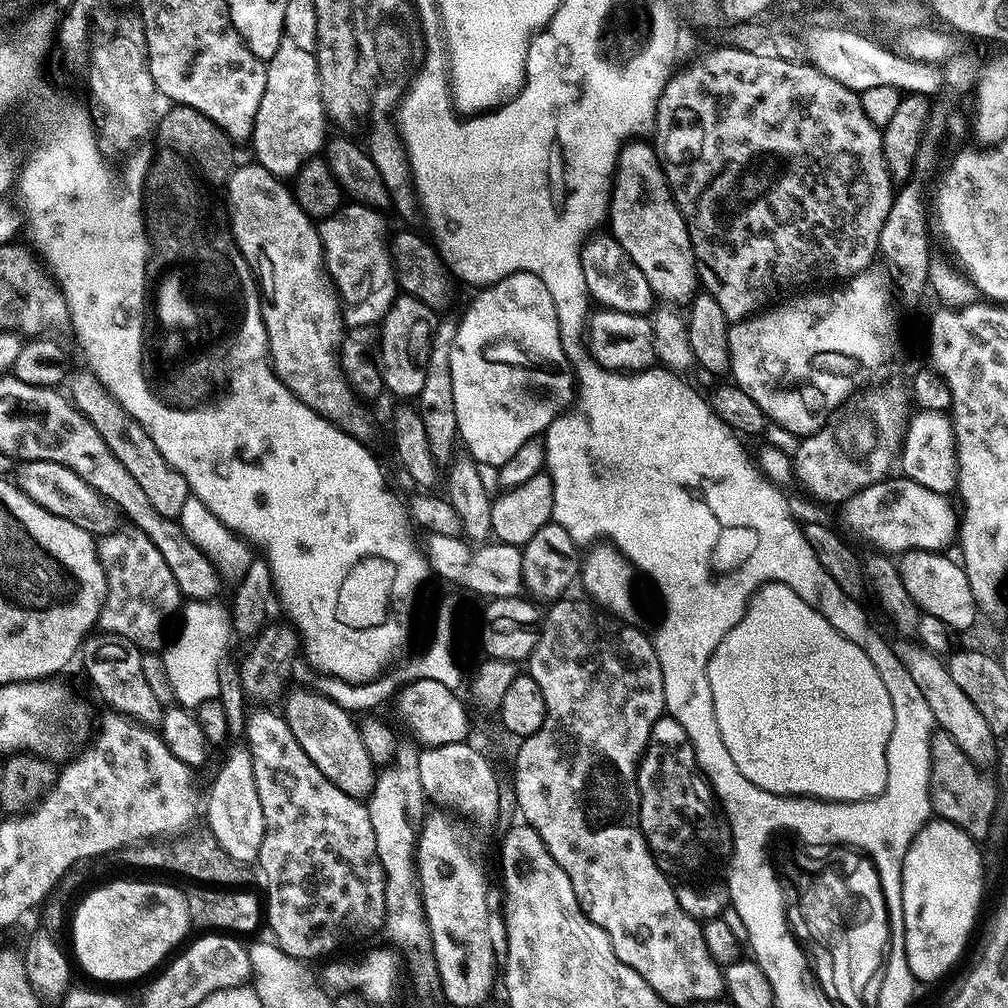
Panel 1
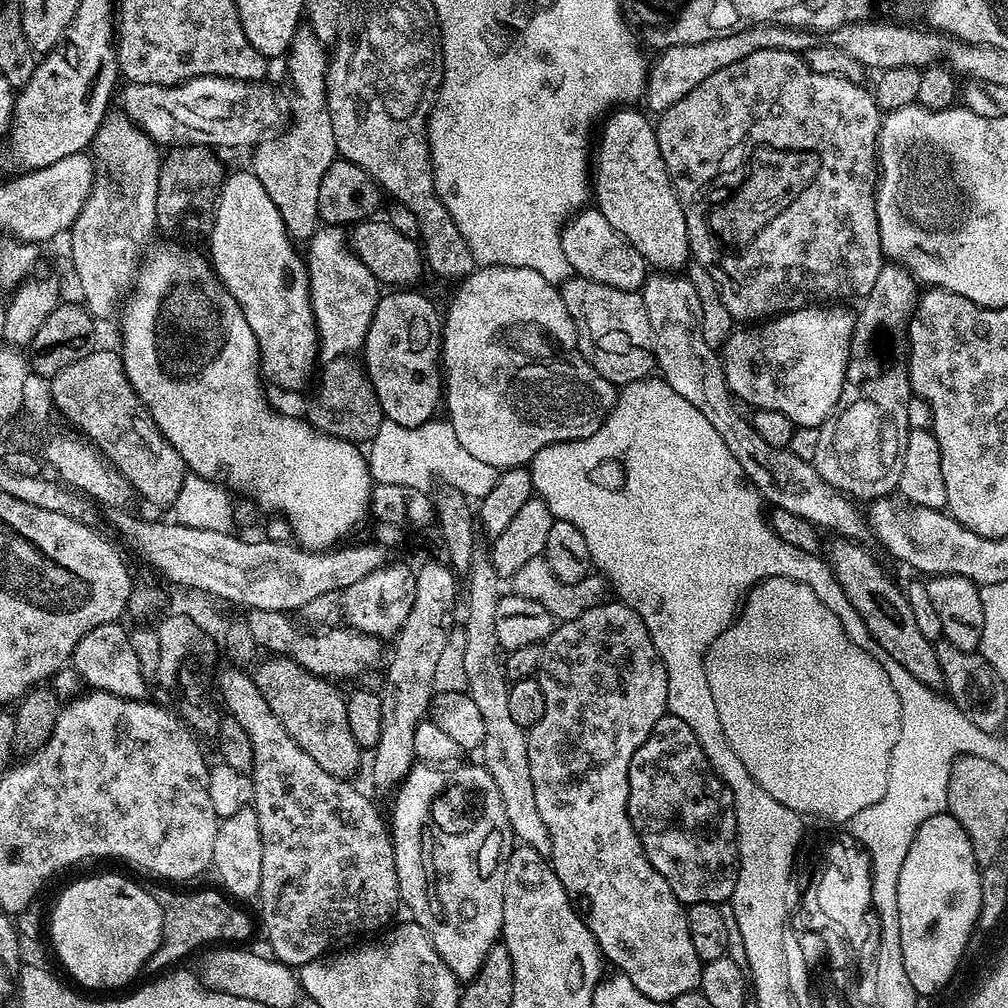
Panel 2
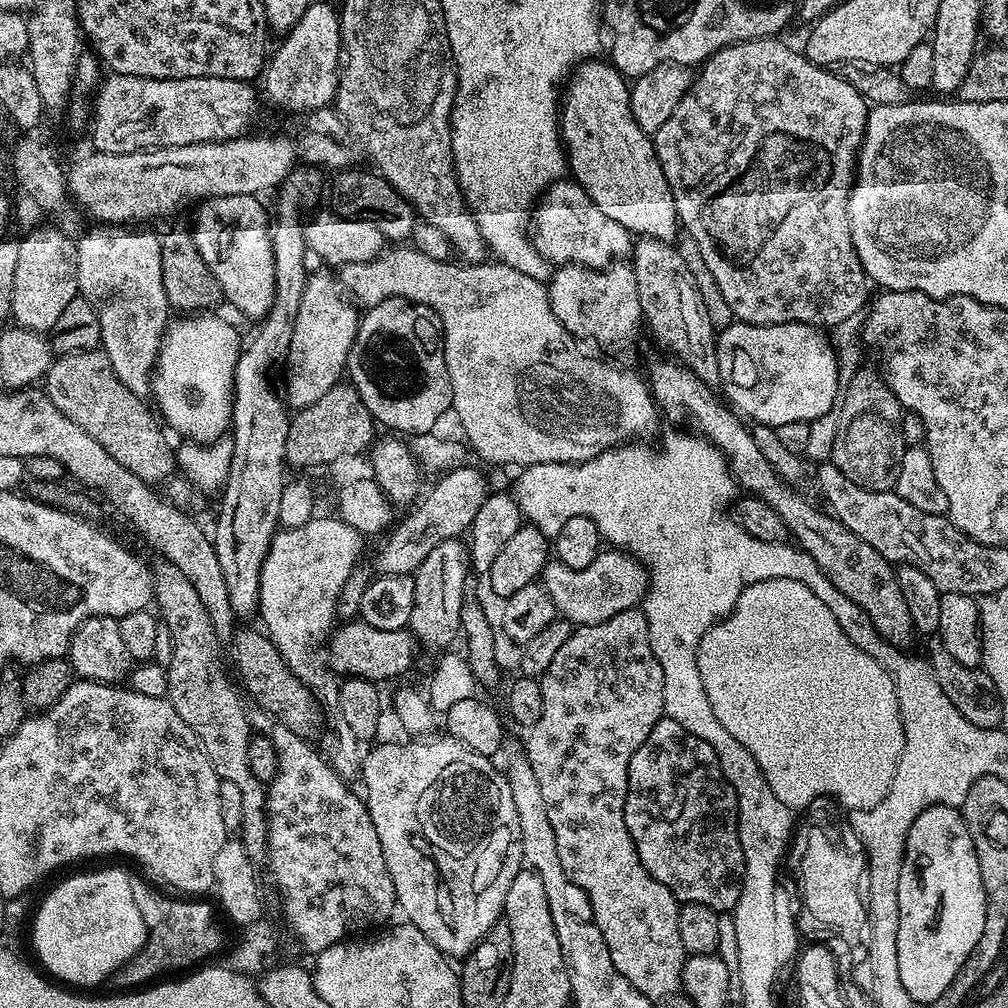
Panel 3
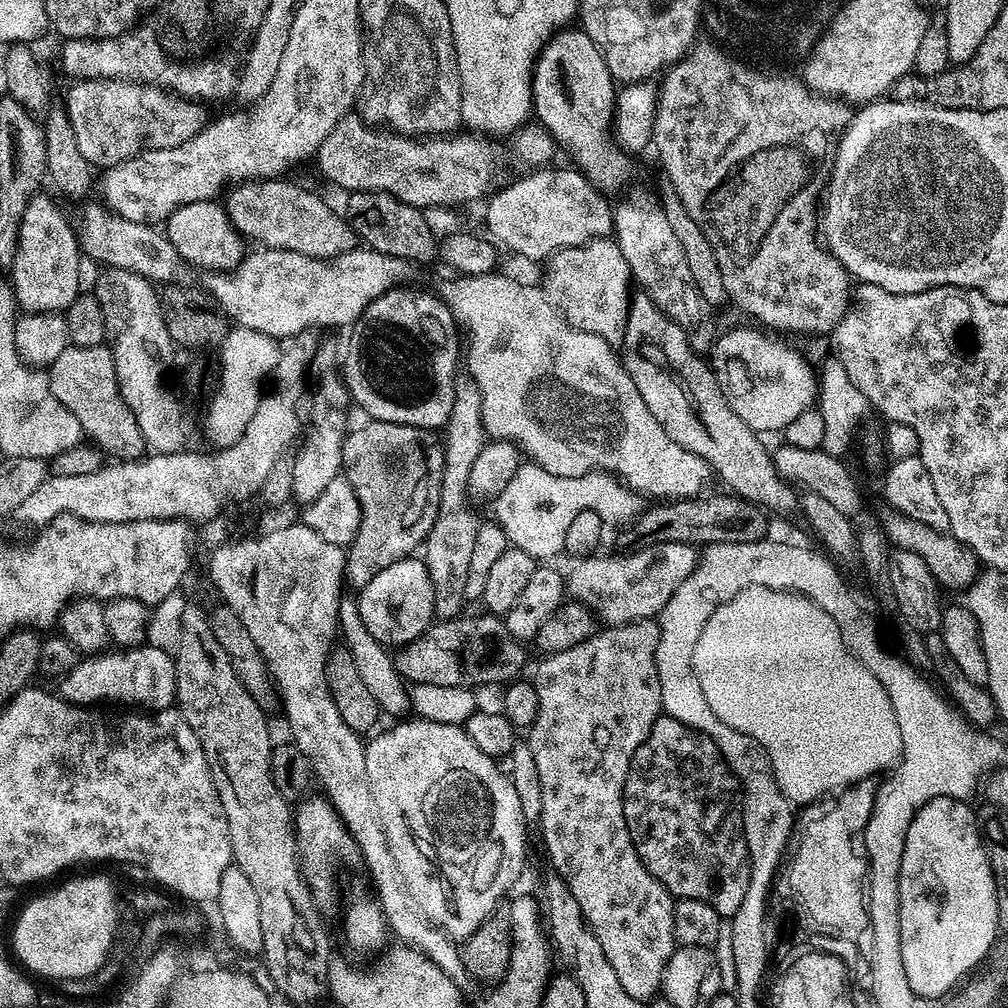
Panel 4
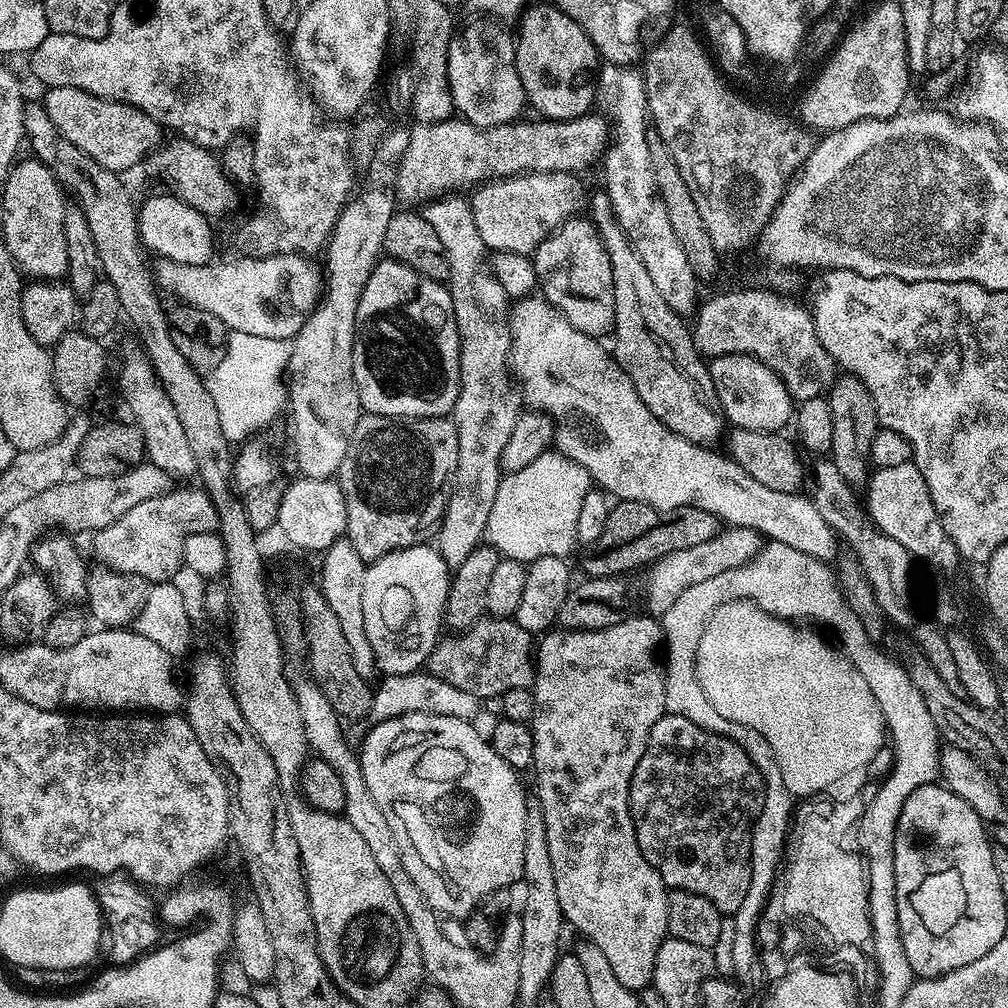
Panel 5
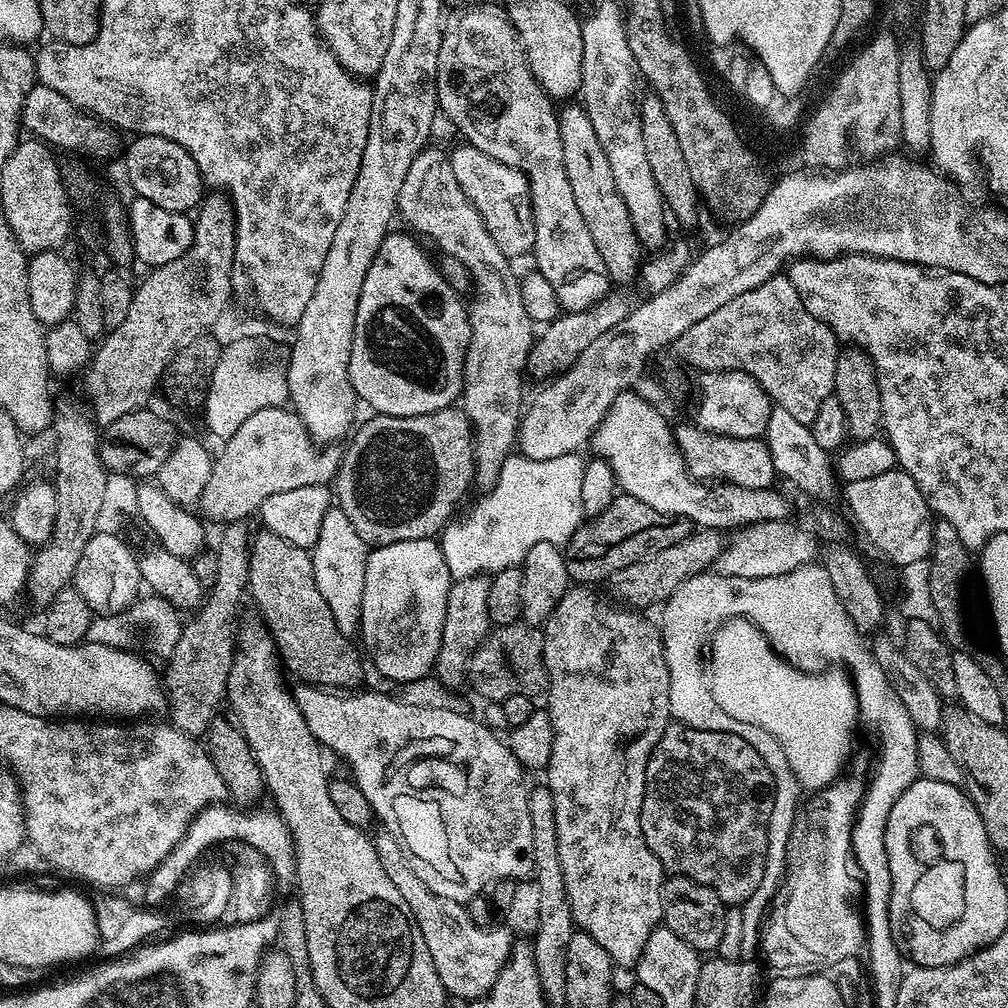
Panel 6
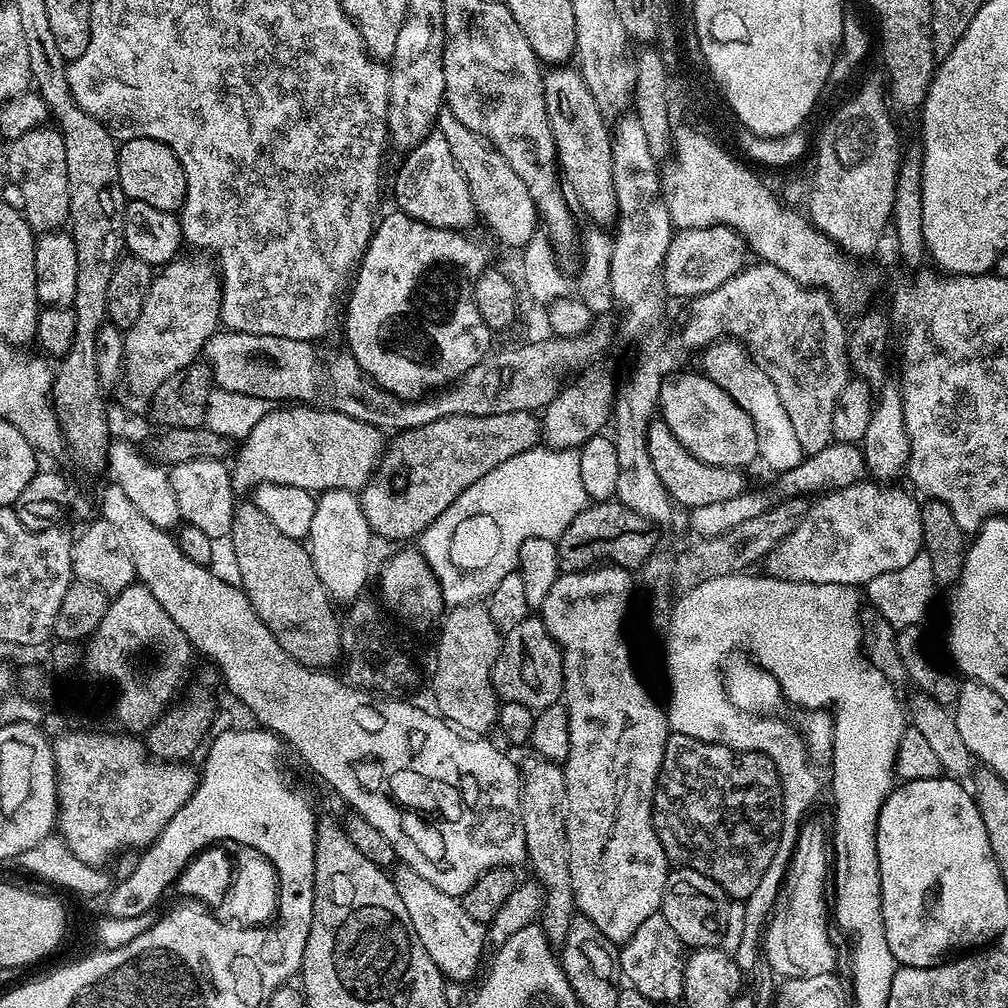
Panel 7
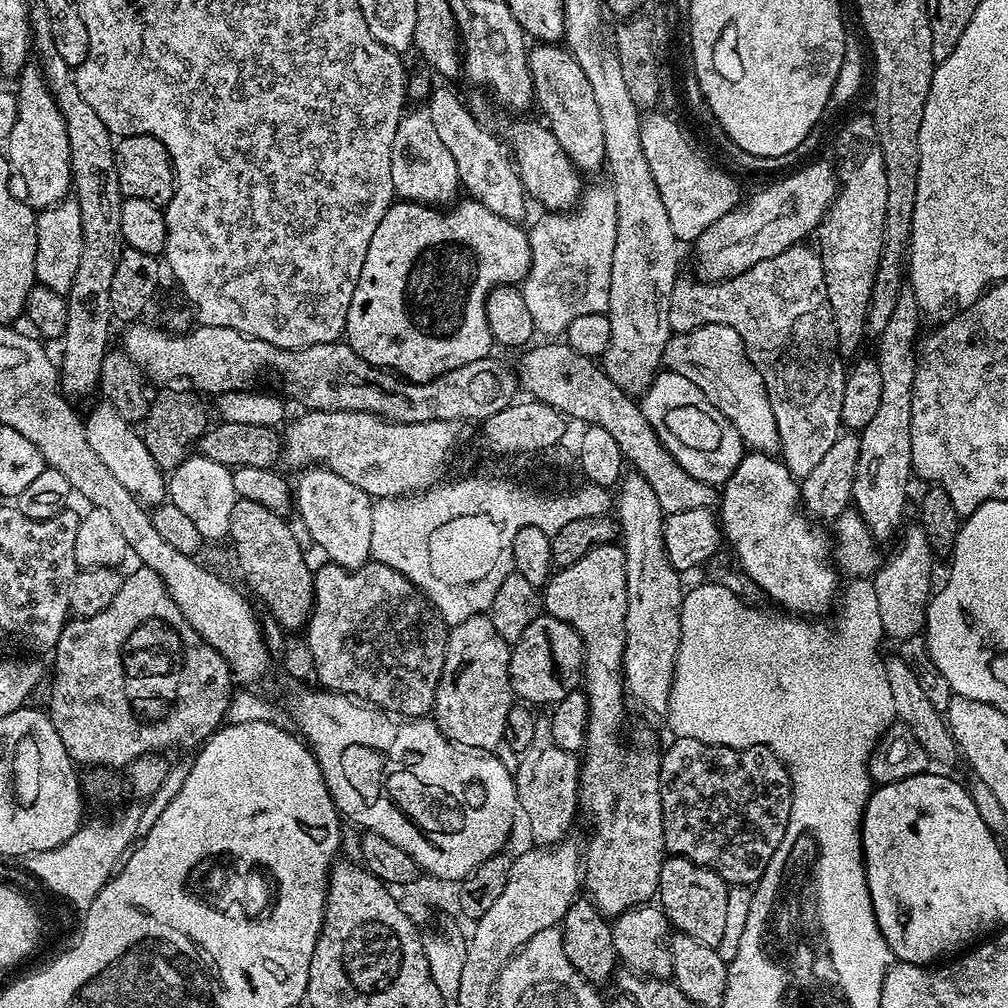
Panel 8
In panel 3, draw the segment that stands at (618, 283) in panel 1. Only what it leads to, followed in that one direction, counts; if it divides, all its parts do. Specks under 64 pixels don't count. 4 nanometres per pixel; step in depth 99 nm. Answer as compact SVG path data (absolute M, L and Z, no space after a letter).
M571 178L557 180L541 195L530 221L530 235L532 245L538 250L538 254L556 266L581 264L587 268L606 268L609 264L631 257L634 247L634 237L626 230L626 226L614 222L614 218L610 218L607 214L602 214L602 210L594 206L590 194L586 194L584 187Z

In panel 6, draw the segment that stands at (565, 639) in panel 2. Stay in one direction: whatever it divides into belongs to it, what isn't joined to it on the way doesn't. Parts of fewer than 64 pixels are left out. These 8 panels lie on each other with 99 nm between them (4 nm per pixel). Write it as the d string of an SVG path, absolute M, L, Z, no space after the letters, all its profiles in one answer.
M572 586L568 593L554 606L554 614L545 620L542 625L544 634L544 665L548 670L546 697L548 705L546 711L550 722L554 726L554 746L550 750L550 760L546 769L546 786L550 790L550 798L554 798L554 830L558 832L558 859L562 861L562 882L566 882L566 898L570 898L570 910L581 932L588 932L606 954L610 954L613 965L631 969L638 962L642 950L646 946L646 938L656 928L661 927L664 915L662 914L662 886L666 879L664 868L654 858L650 846L646 846L646 838L642 838L640 825L640 811L642 798L646 790L646 766L650 762L650 754L662 738L666 726L672 720L670 710L670 670L666 666L664 653L664 637L660 635L659 627L647 620L647 615L621 606L611 599L599 596L597 589L592 586Z

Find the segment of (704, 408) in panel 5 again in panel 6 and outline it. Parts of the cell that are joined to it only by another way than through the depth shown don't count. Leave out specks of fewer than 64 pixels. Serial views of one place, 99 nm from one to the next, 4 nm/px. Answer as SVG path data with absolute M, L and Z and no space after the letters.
M565 103L558 115L566 178L574 193L574 202L586 221L586 230L590 230L590 238L598 254L602 254L606 262L609 281L616 286L628 286L624 284L630 283L635 276L637 279L642 264L642 249L638 234L634 234L634 222L630 222L630 210L626 210L626 202L622 202L622 194L618 194L618 186L614 186L610 158L606 158L606 150L602 150L598 134L594 134L590 114L586 114L583 103Z

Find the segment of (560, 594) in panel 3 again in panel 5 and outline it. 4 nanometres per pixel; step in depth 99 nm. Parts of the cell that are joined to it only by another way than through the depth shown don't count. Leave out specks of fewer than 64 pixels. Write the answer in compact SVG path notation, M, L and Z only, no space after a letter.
M725 527L719 535L710 538L710 542L701 542L698 546L690 546L690 550L674 550L651 565L648 585L642 592L642 600L648 603L647 611L653 617L663 617L685 594L691 593L698 582L710 582L710 578L718 578L718 574L726 574L726 570L740 568L748 564L760 553L766 543L765 537L752 528Z

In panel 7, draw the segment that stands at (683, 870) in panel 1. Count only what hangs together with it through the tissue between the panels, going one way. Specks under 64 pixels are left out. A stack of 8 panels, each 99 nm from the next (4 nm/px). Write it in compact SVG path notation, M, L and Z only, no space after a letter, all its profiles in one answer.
M672 732L664 747L660 777L652 799L652 825L662 842L662 850L673 865L706 874L733 901L744 902L762 882L766 866L774 862L784 814L784 791L780 775L770 758L761 752L739 752L725 744L702 742L686 734Z

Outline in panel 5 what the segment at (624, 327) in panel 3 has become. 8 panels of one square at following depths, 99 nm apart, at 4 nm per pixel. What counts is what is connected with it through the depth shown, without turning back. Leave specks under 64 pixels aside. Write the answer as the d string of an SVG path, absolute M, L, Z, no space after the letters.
M573 218L551 232L536 247L534 263L537 273L542 274L543 299L554 305L574 330L604 338L615 329L614 270L610 266L610 254L606 254L606 246L602 246L591 219Z

